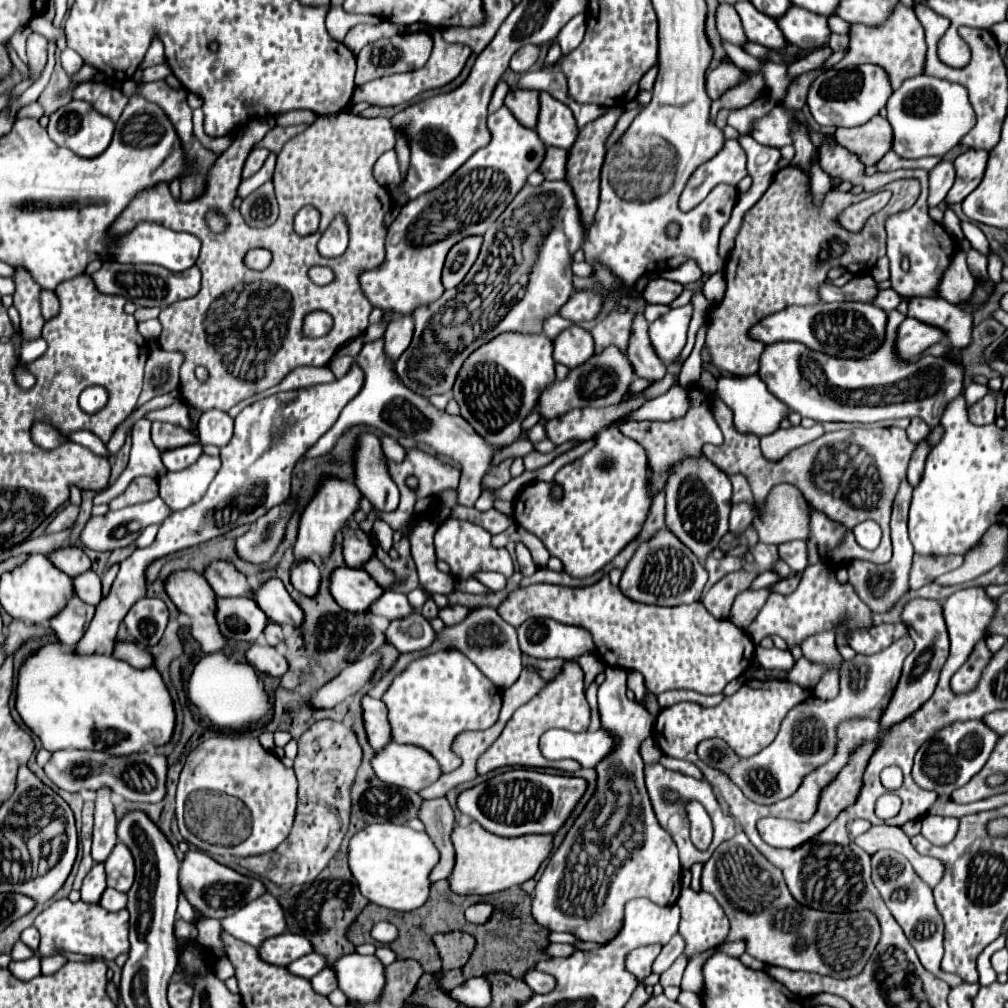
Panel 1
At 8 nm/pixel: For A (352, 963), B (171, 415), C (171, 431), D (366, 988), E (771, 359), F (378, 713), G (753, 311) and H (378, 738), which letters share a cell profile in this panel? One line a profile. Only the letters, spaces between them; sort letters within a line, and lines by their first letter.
A D
B
C
E
F H
G

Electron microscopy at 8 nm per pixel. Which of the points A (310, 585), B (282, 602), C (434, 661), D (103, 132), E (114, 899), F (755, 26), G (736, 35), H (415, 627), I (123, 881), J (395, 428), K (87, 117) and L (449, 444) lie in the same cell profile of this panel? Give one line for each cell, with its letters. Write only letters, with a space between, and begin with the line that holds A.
A
B
C
D K
E
F
G
H
I
J L

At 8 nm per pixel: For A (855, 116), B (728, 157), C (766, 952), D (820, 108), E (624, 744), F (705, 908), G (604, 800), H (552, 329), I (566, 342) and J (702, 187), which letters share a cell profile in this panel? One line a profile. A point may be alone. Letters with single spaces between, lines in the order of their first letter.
A D
B J
C
E G
F
H
I

